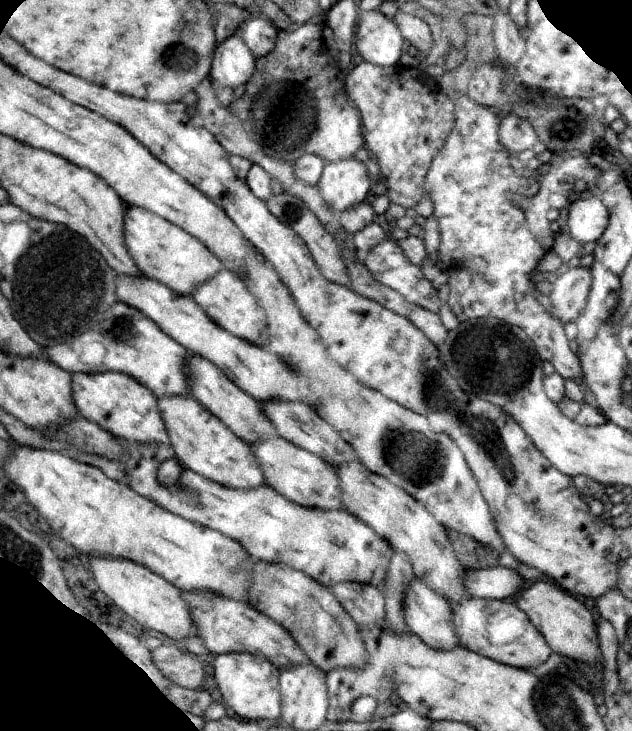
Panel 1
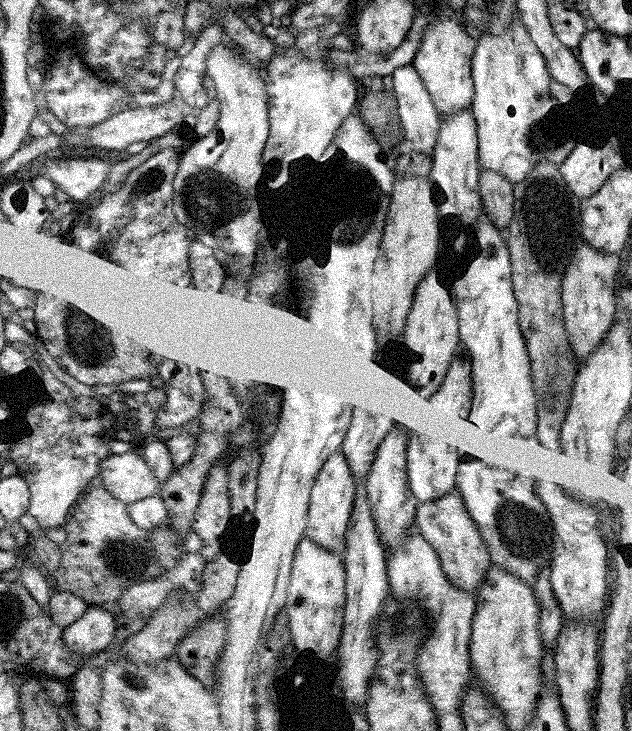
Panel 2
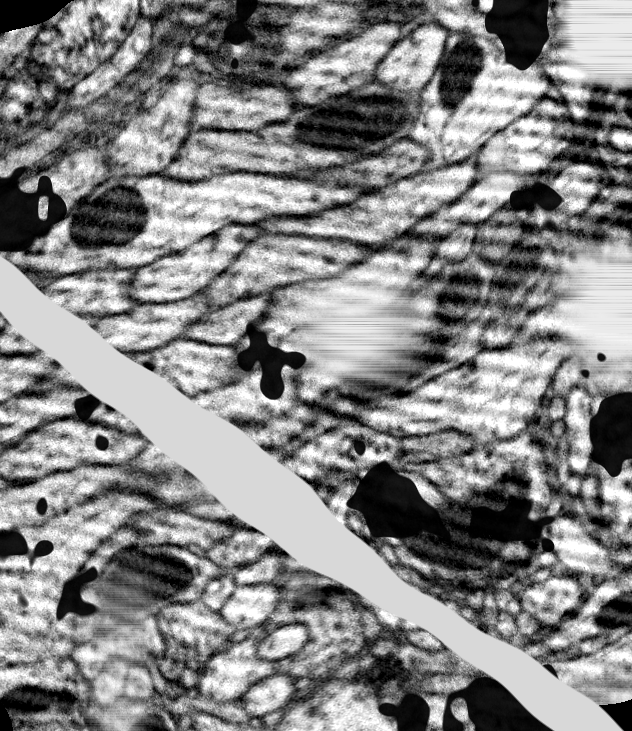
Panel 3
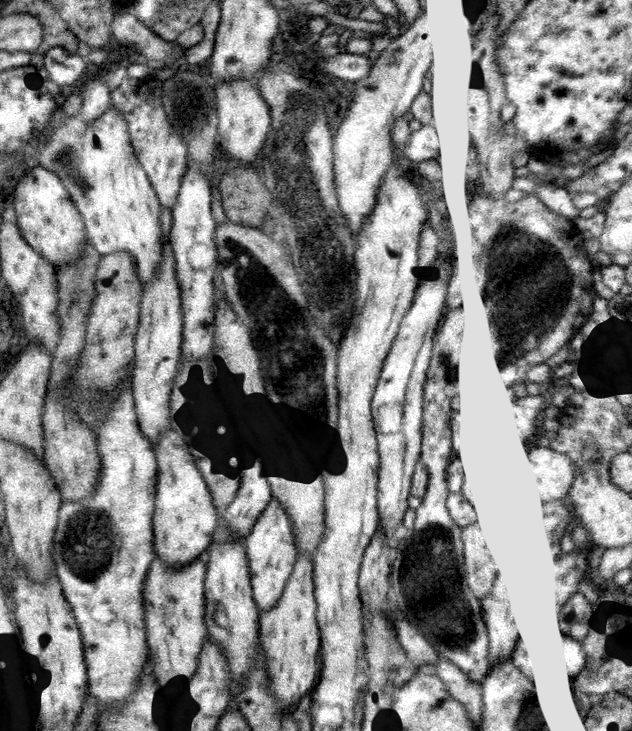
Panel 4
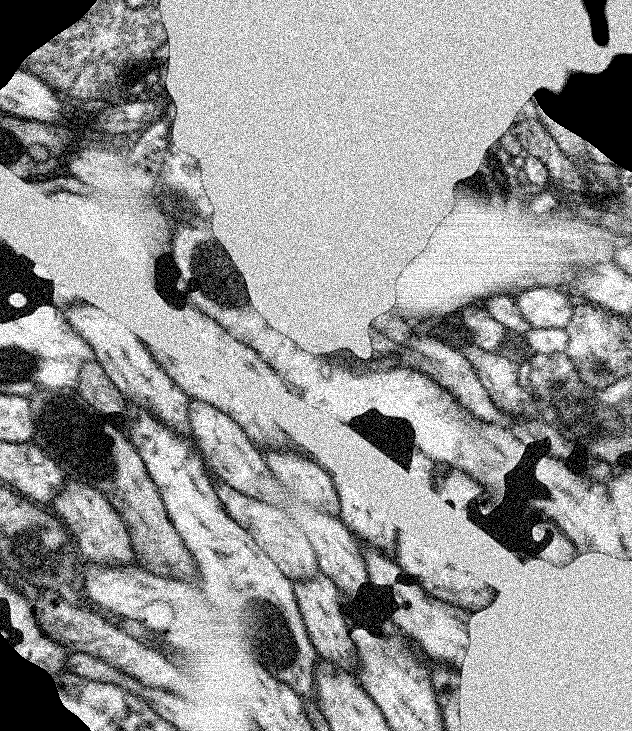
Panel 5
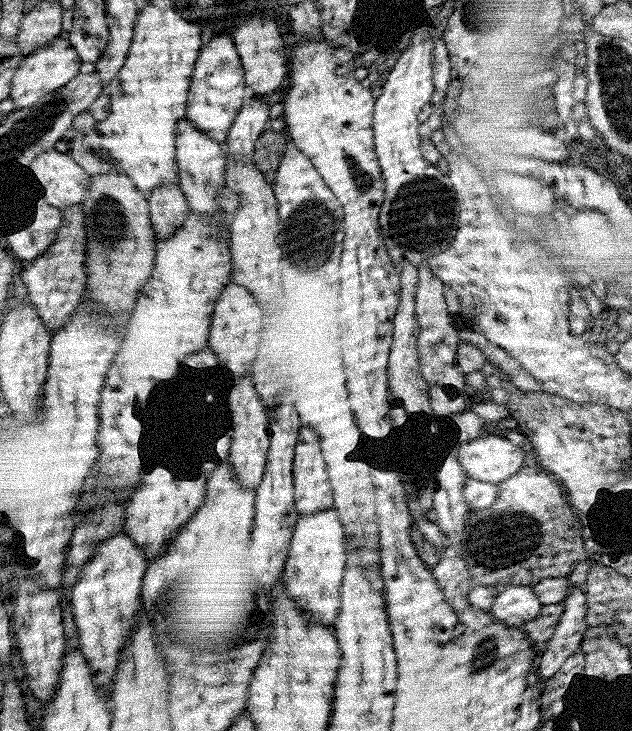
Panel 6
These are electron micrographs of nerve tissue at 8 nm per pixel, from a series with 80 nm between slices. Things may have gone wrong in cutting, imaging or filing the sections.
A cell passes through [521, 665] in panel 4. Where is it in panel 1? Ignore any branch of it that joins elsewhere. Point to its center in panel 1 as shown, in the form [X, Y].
[232, 63]

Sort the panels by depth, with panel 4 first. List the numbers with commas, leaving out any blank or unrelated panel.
4, 3, 5, 2, 6, 1

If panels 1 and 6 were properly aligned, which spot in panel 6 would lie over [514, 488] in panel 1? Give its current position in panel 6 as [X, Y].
[337, 143]

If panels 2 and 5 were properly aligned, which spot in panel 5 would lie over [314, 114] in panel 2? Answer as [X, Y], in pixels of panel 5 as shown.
[187, 185]

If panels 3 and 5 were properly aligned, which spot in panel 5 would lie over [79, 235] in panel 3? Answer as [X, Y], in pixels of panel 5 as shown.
[290, 661]

